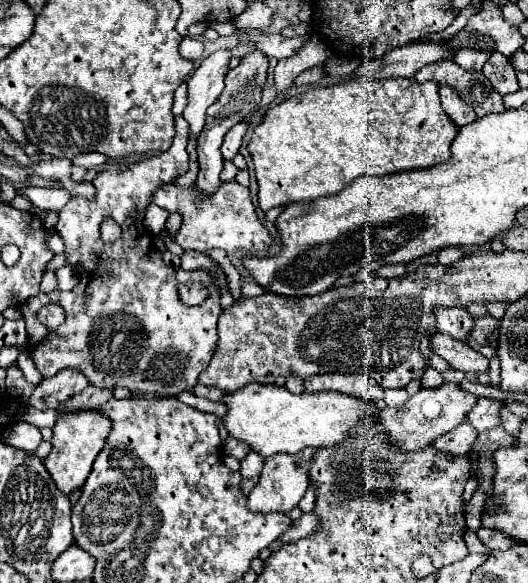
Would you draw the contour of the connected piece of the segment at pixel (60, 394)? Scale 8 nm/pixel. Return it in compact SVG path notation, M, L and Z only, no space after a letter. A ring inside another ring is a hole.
M61 370L61 374L55 374L49 380L43 380L33 396L29 398L29 406L37 410L49 410L59 408L65 404L71 396L79 394L89 386L89 380L79 370Z

